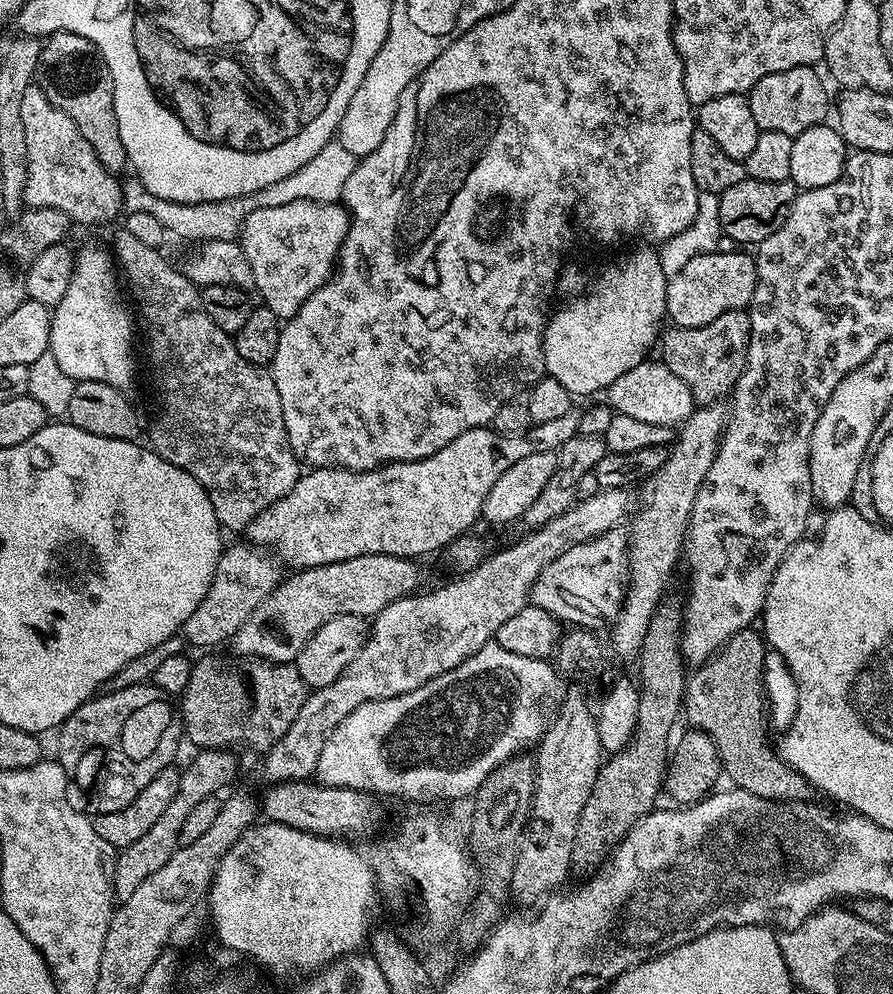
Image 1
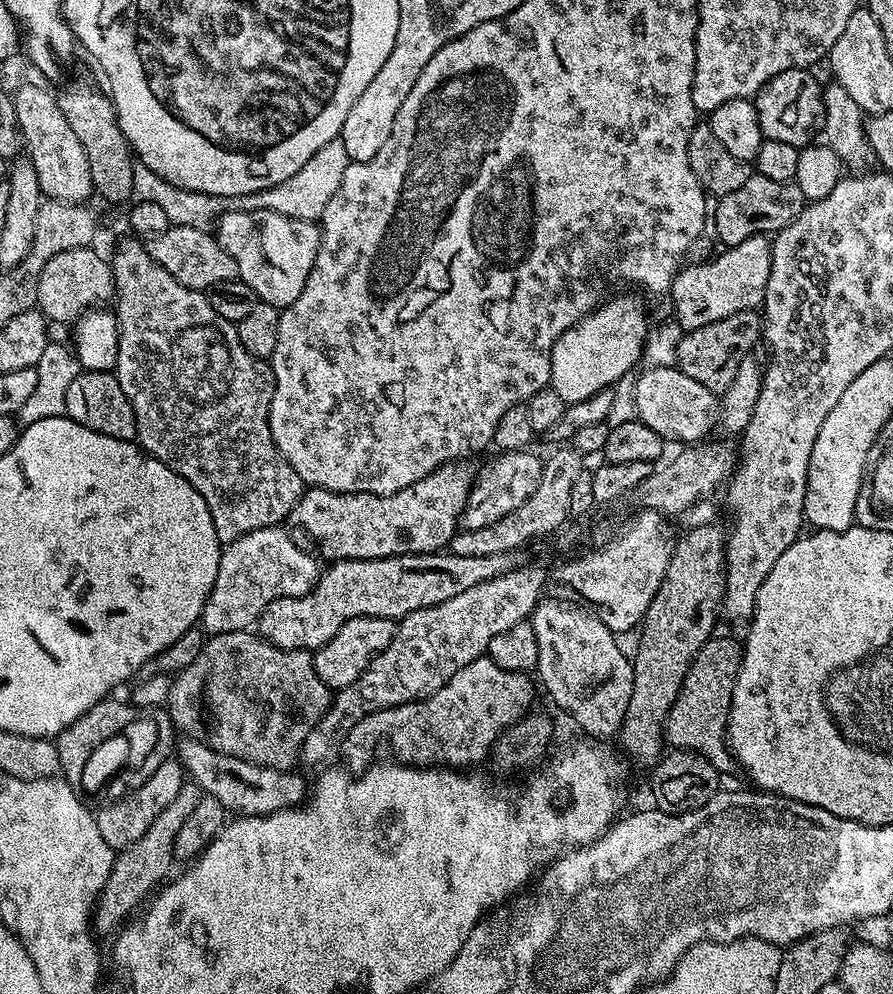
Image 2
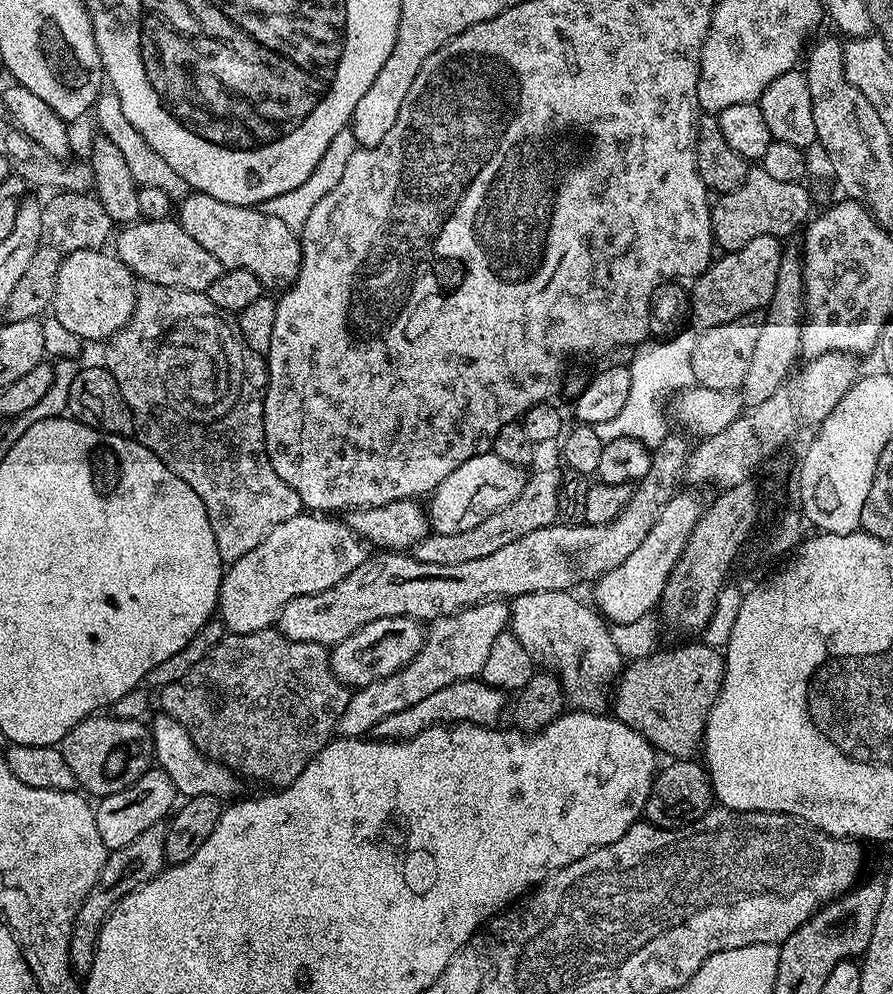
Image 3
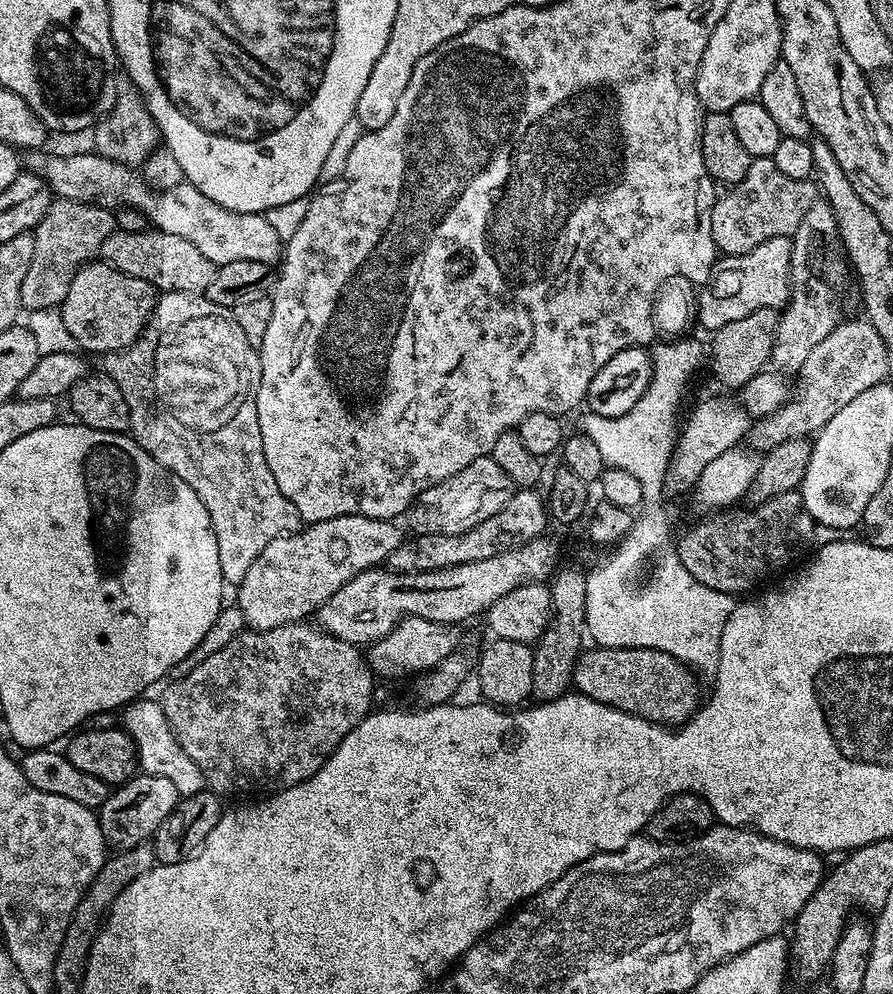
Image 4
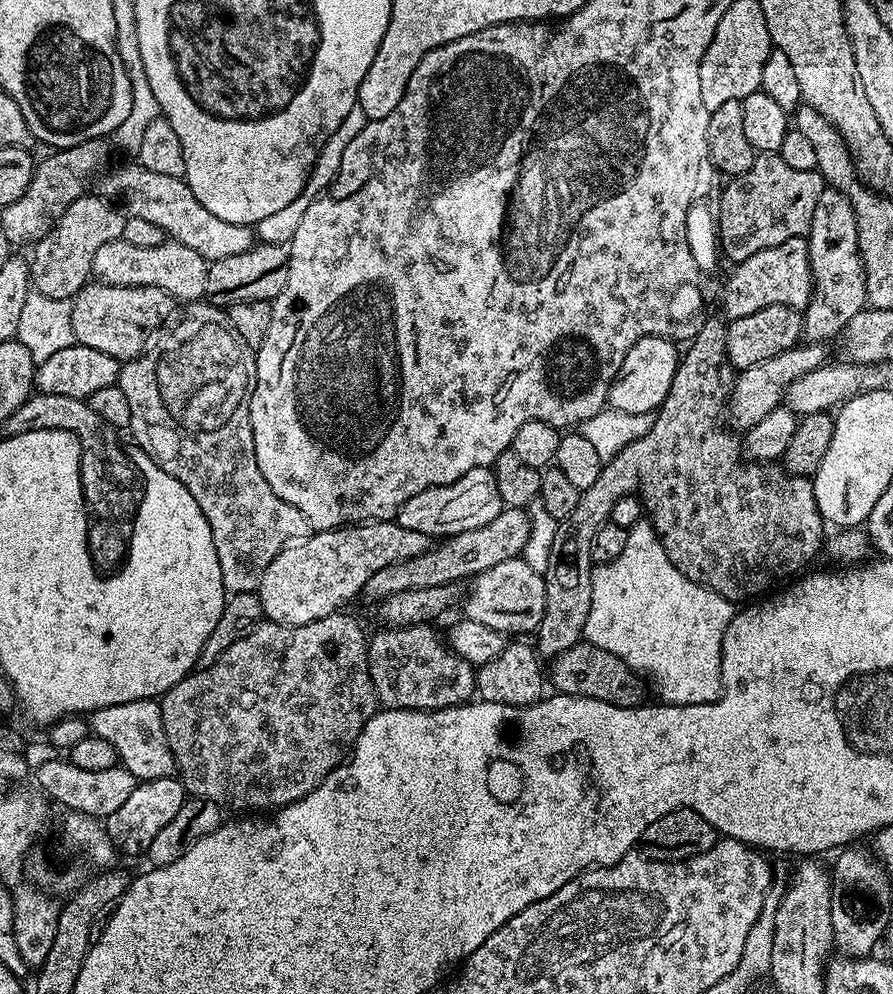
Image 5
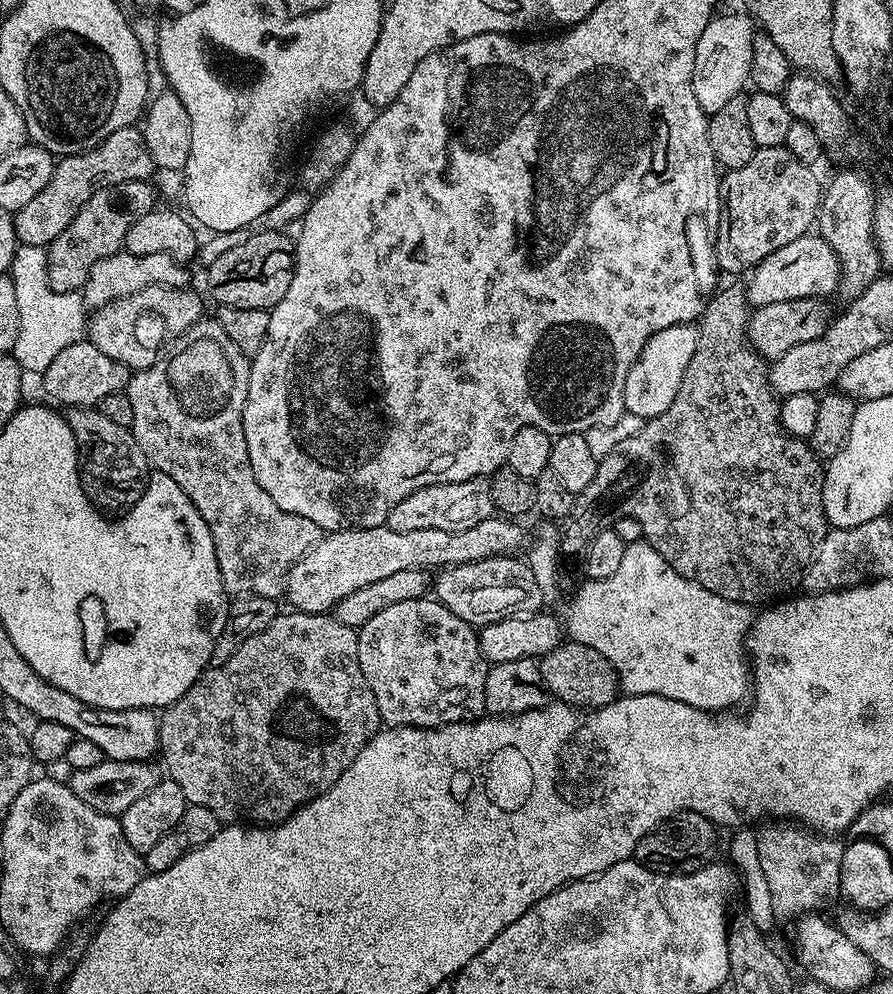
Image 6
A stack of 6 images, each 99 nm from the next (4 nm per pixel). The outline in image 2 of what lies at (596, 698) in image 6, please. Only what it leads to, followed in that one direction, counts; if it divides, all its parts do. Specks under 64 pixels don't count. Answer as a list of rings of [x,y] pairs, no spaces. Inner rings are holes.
[[[713,635],[712,639],[702,646],[702,650],[698,650],[691,666],[688,667],[688,673],[684,678],[678,698],[668,711],[668,717],[664,720],[664,739],[673,749],[696,752],[702,758],[709,760],[717,772],[727,774],[731,768],[734,768],[734,757],[726,739],[726,729],[728,727],[728,711],[732,705],[732,685],[740,669],[742,644],[739,639],[731,640],[728,636],[720,635]]]

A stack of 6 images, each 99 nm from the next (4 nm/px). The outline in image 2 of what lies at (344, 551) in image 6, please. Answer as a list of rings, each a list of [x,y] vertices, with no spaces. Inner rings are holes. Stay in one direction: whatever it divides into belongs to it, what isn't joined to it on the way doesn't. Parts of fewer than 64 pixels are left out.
[[[284,526],[254,530],[223,545],[218,578],[214,578],[214,586],[199,618],[203,631],[213,636],[243,632],[259,621],[270,602],[283,596],[301,596],[309,592],[322,571],[321,565],[316,565],[317,557],[313,556],[288,537]]]

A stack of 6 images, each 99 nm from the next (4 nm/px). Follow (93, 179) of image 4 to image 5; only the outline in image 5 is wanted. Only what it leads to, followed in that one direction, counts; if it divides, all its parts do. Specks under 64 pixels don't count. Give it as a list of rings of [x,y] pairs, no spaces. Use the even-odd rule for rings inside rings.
[[[132,162],[121,168],[109,167],[99,180],[99,195],[112,202],[124,200],[123,207],[131,219],[154,222],[154,226],[161,228],[171,239],[182,246],[190,246],[190,250],[198,250],[206,261],[230,258],[230,254],[242,254],[253,246],[254,232],[249,225],[222,222],[222,218],[210,214],[210,210],[194,198],[194,190],[190,190],[188,181],[183,178],[154,174],[154,170],[146,170],[146,166]]]

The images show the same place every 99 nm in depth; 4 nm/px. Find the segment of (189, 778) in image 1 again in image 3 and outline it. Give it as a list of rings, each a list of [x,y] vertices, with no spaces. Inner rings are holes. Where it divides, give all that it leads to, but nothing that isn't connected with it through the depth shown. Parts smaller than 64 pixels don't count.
[[[164,822],[149,826],[147,830],[142,830],[142,834],[138,834],[138,838],[134,838],[134,842],[130,842],[130,846],[122,846],[109,851],[108,861],[102,866],[98,882],[94,882],[86,902],[82,902],[82,906],[72,923],[70,962],[77,977],[87,976],[90,966],[94,966],[98,934],[102,934],[102,926],[108,915],[116,909],[119,900],[126,898],[126,894],[141,888],[146,882],[153,880],[159,872],[164,871],[166,867],[164,859],[166,842],[164,839],[166,838],[167,829],[167,823]]]

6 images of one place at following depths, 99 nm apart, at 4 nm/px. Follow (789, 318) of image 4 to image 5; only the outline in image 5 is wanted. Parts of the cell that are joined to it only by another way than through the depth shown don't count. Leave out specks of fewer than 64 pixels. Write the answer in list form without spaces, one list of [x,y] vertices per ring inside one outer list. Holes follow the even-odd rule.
[[[825,186],[814,206],[814,222],[807,234],[808,265],[812,271],[812,297],[803,309],[803,339],[808,342],[829,342],[848,327],[850,318],[868,304],[866,274],[858,250],[858,226],[854,206],[846,196]]]

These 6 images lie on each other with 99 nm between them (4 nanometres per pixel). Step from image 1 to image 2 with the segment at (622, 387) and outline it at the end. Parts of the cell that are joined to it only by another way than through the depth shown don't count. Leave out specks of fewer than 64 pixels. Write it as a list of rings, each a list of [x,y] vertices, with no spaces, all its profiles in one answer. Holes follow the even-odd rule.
[[[678,367],[671,368],[649,368],[643,369],[641,376],[635,377],[636,385],[634,386],[634,402],[636,403],[636,414],[639,420],[650,430],[654,430],[665,442],[672,440],[681,440],[679,443],[684,446],[691,446],[697,442],[703,441],[711,428],[718,420],[718,396],[717,393],[711,392],[702,382],[694,382],[690,374],[686,374]]]

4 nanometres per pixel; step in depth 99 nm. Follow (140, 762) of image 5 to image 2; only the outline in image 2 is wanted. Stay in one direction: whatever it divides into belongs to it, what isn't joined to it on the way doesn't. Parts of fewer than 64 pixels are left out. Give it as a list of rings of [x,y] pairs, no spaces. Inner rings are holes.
[[[181,739],[175,745],[174,752],[185,773],[190,777],[191,783],[195,784],[203,795],[213,796],[218,802],[222,802],[225,813],[236,818],[269,816],[282,810],[299,808],[310,792],[309,781],[304,781],[299,776],[299,771],[283,772],[258,766],[254,762],[246,762],[242,758],[216,752],[200,740]]]

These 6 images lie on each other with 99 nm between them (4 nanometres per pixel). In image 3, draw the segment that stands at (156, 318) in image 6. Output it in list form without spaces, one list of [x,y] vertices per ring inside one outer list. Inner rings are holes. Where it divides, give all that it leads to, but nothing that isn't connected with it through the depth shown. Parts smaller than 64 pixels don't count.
[[[100,248],[74,250],[74,254],[70,254],[62,262],[56,279],[56,289],[50,309],[51,315],[56,316],[58,322],[62,322],[62,326],[68,327],[73,334],[78,334],[78,338],[85,342],[91,342],[91,340],[107,342],[111,340],[114,333],[125,328],[128,319],[134,312],[138,287],[137,277],[133,276],[132,271],[121,260],[117,260],[111,251],[104,251]]]

